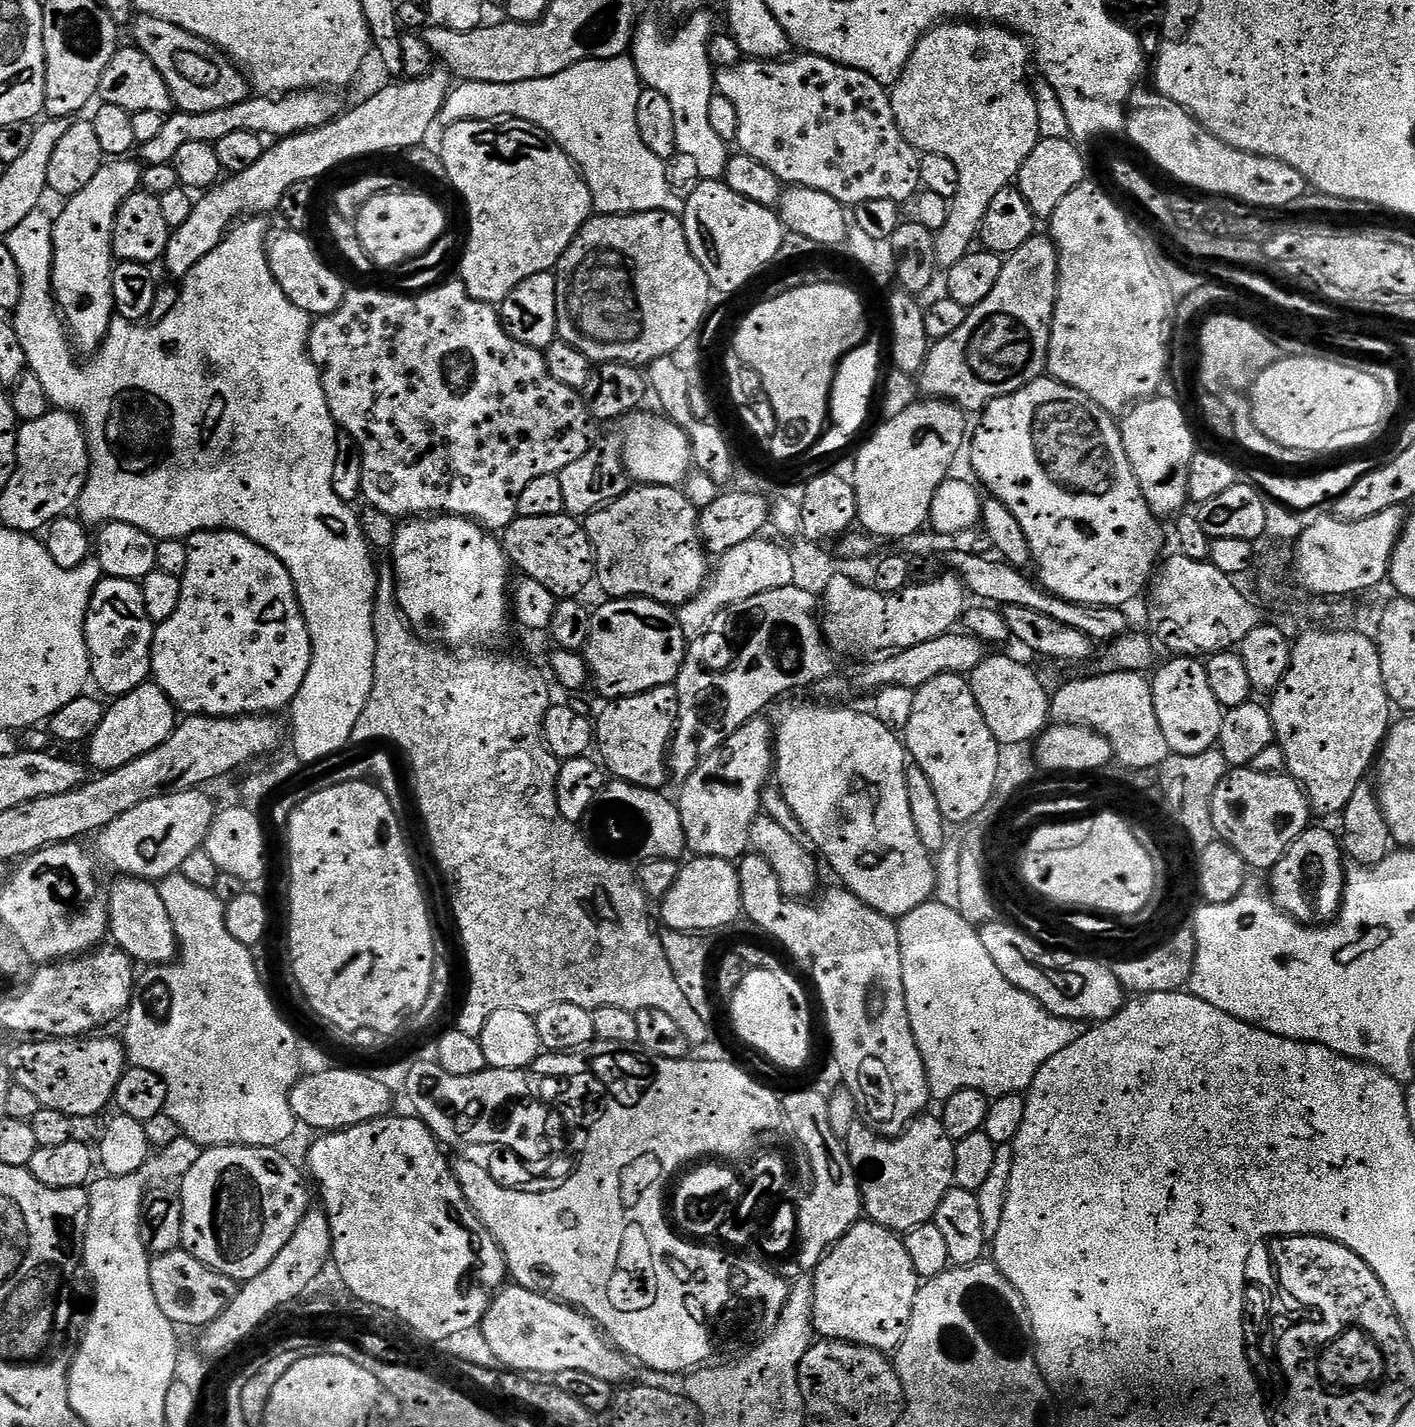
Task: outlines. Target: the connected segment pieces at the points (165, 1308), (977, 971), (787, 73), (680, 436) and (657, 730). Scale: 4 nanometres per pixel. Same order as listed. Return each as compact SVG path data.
M183 1250L162 1254L152 1260L150 1286L154 1286L154 1298L158 1298L158 1306L162 1306L162 1314L166 1314L166 1318L170 1318L177 1326L185 1324L188 1328L196 1329L217 1320L226 1306L234 1302L238 1291L237 1281L207 1268L198 1262L198 1258Z
M929 902L910 910L910 914L899 917L896 925L898 942L902 946L902 982L906 990L906 1010L910 1014L912 1033L916 1039L918 1050L922 1054L922 1062L928 1075L929 1097L933 1101L943 1102L950 1098L950 1094L958 1094L958 1090L978 1090L989 1098L1027 1093L1040 1067L1046 1062L1050 1062L1050 1058L1054 1058L1054 1054L1066 1050L1066 1046L1070 1046L1070 1042L1078 1042L1078 1038L1082 1038L1082 1034L1086 1031L1085 1025L1079 1020L1056 1017L1046 1011L1030 994L1024 993L1017 986L1008 982L1005 975L998 970L997 963L993 958L990 958L989 951L982 946L979 931L970 922L966 922L965 918L962 918L962 914L959 913L956 906L951 903L949 905L936 903Z
M794 56L777 61L744 58L733 68L715 73L715 91L730 98L738 113L735 143L739 151L758 158L766 170L774 170L781 185L822 190L822 194L830 194L830 198L845 206L855 206L870 198L886 198L899 205L904 200L911 201L922 188L921 153L900 135L889 89L874 82L870 74L862 74L862 70L835 64L821 56Z
M637 410L624 417L624 436L620 451L624 457L624 469L637 485L657 484L667 488L683 485L693 471L692 447L685 434L674 421L663 414L651 416L645 410Z
M667 684L633 696L621 696L605 705L600 717L594 720L594 744L597 749L600 747L599 759L603 767L615 779L624 780L627 784L653 790L663 789L663 784L670 780L668 746L676 730L678 690Z

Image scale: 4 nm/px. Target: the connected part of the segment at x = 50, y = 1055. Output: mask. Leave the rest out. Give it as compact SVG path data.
M104 1036L101 1040L96 1038L77 1038L75 1040L50 1040L36 1038L31 1042L20 1042L16 1049L6 1057L8 1074L12 1083L24 1087L38 1097L41 1108L62 1110L67 1116L88 1115L99 1117L100 1111L107 1104L113 1103L116 1087L126 1071L126 1053L124 1045L119 1039L111 1040Z

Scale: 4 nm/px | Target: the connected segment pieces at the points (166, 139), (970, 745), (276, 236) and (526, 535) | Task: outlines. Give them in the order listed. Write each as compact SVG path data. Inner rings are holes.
M303 88L301 92L286 92L280 95L256 94L251 98L238 102L234 106L226 106L222 110L209 112L173 111L165 119L161 132L145 144L139 145L139 159L145 165L171 164L174 154L186 142L206 142L214 144L218 138L227 138L241 130L250 130L265 138L283 138L297 136L309 128L321 128L332 120L337 120L345 111L346 103L339 91L322 88ZM144 159L144 160L143 160Z
M953 672L942 674L926 682L926 686L915 689L915 693L909 724L902 731L907 755L911 763L918 765L926 778L930 778L930 786L934 786L934 794L938 798L938 807L949 825L975 821L978 810L991 805L997 795L996 779L1000 776L1002 745L996 741L994 734L990 734L990 726L986 726L986 718L982 718L982 710L978 710L978 702L974 702L972 687L965 677L955 676Z
M273 231L267 239L270 270L278 286L282 286L282 294L286 294L286 298L290 298L294 306L298 306L313 318L329 316L344 301L346 285L343 278L334 269L324 265L323 258L316 253L315 246L307 240L309 237L305 233L283 231Z
M567 514L552 517L517 518L502 533L502 543L509 561L521 569L523 575L542 582L558 598L576 598L596 575L596 556L592 553L592 543L588 529L577 517Z

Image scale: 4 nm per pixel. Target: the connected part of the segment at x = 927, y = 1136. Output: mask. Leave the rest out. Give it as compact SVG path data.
M928 1115L917 1116L899 1136L891 1138L880 1135L863 1122L854 1122L850 1126L847 1138L843 1140L845 1148L848 1149L852 1169L860 1179L860 1196L864 1199L863 1215L878 1226L889 1228L897 1234L933 1223L942 1198L946 1198L946 1194L956 1182L954 1178L956 1141L950 1138L950 1134L946 1134L939 1115Z

